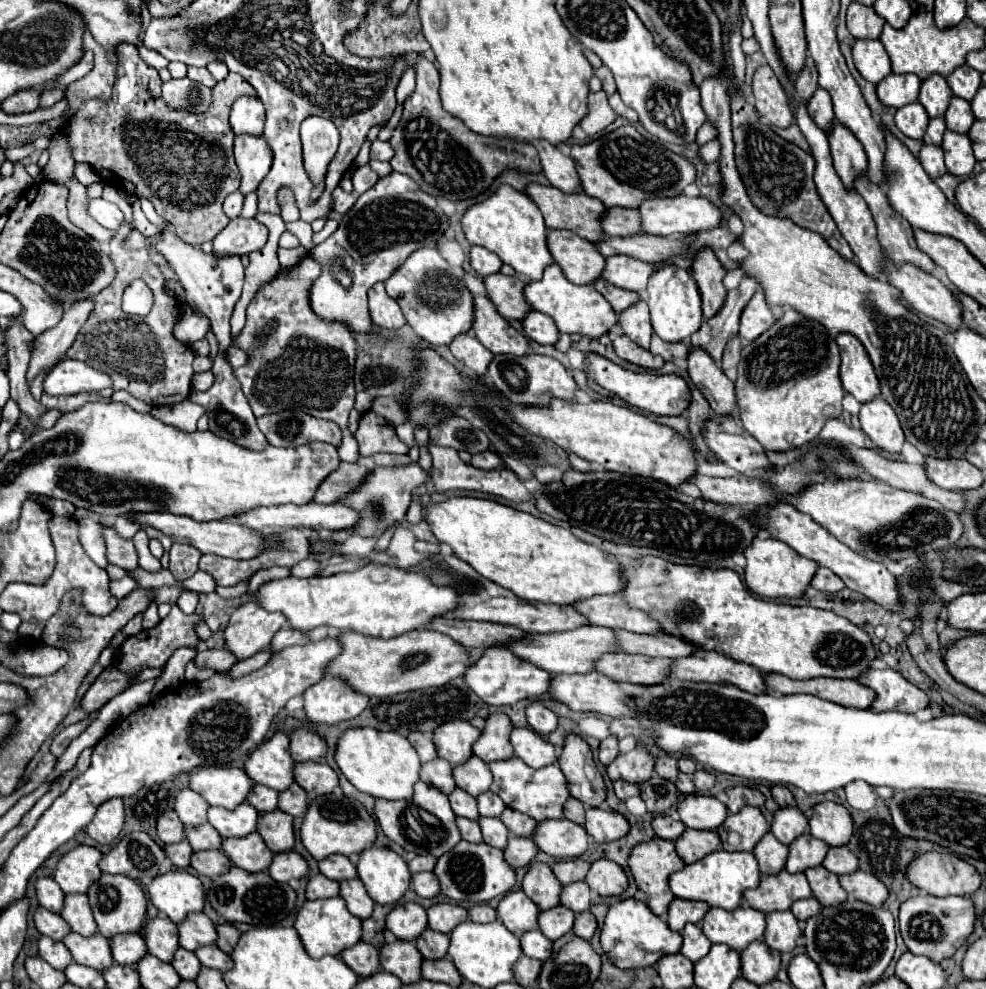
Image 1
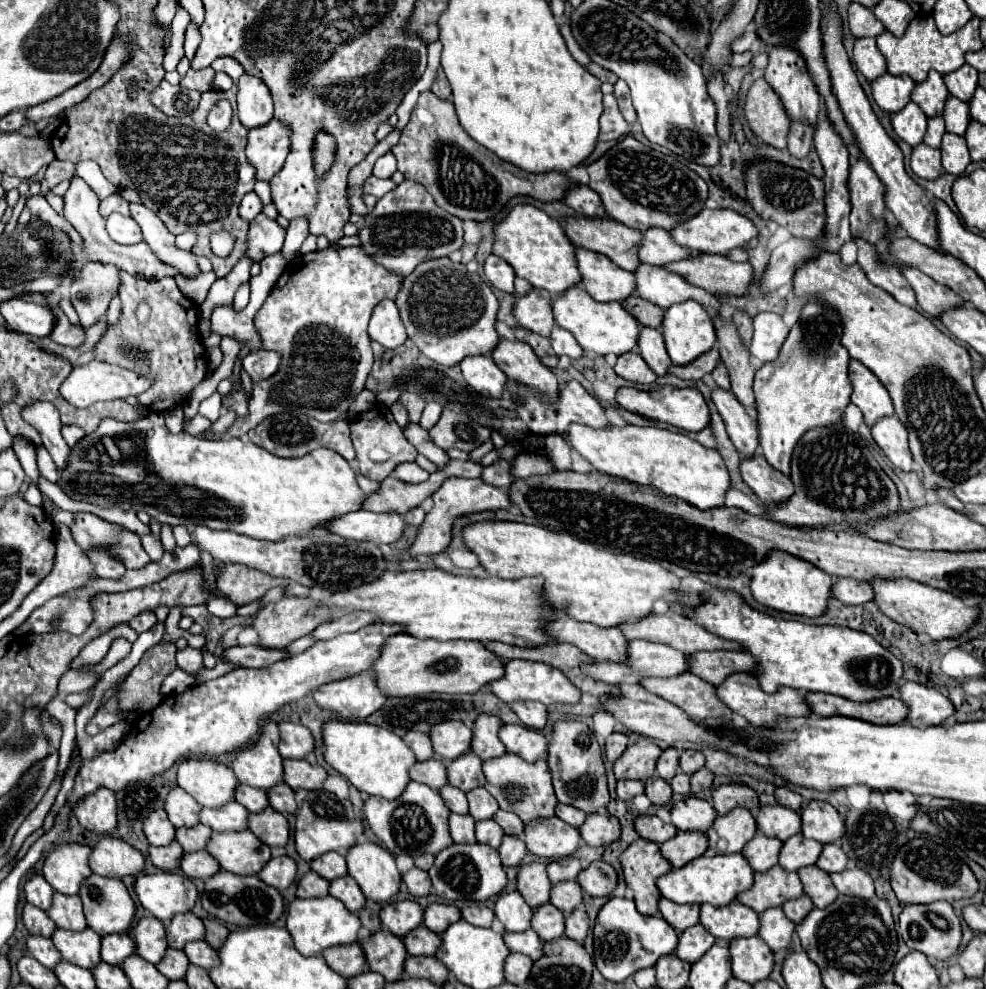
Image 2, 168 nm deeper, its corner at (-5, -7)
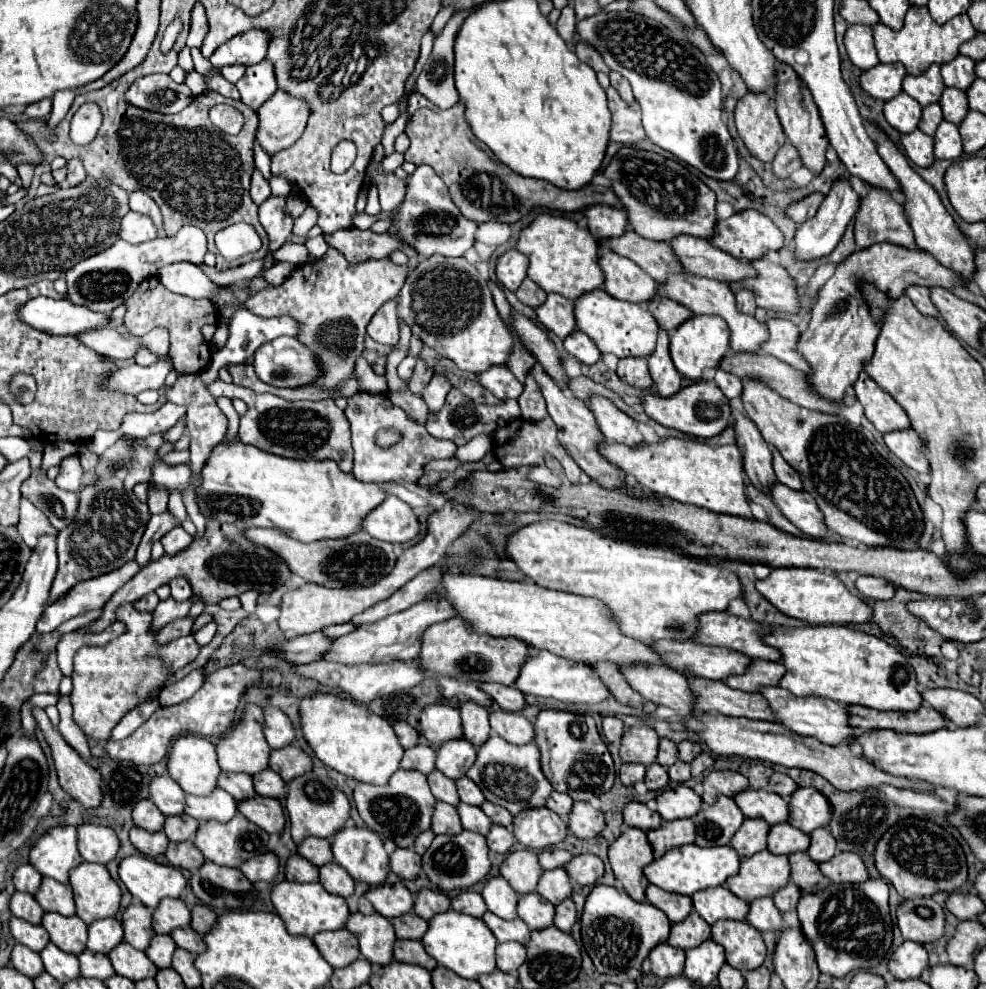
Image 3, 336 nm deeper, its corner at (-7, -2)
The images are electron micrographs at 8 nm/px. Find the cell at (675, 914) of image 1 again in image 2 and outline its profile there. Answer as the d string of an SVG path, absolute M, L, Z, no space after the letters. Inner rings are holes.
M661 899L659 913L677 933L683 933L683 929L699 923L701 907L699 905L677 905L677 903L671 903L667 899Z

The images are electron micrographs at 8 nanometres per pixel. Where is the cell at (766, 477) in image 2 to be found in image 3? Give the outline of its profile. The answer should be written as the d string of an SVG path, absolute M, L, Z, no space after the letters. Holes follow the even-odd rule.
M775 484L771 488L771 498L779 506L779 510L807 536L821 540L827 538L829 530L825 526L825 518L811 494L795 492L783 484Z

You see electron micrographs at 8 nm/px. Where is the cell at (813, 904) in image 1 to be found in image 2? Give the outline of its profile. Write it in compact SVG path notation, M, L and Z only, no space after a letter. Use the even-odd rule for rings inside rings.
M803 895L803 897L799 897L799 899L791 899L791 901L787 901L787 903L783 905L785 915L787 915L795 925L799 925L799 923L803 921L803 917L807 917L807 911L813 911L813 909L815 909L815 905L811 903L811 899L807 899L807 895Z

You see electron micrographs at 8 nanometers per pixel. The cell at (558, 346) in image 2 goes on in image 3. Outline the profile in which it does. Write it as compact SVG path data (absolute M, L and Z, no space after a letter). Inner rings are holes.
M575 330L571 336L565 338L565 348L569 354L573 354L581 364L595 364L601 358L599 348L591 338L587 338L585 332Z

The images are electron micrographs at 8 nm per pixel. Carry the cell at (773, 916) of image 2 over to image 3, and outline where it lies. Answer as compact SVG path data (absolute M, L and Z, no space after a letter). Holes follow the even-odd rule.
M757 898L749 902L749 916L745 918L757 930L781 930L781 912L773 906L771 898Z

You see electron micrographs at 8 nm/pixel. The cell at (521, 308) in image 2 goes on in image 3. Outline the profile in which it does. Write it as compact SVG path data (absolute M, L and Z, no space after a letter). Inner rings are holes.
M549 294L547 302L535 312L537 320L559 338L567 338L573 330L577 330L577 324L573 320L573 300L567 300L559 294Z

